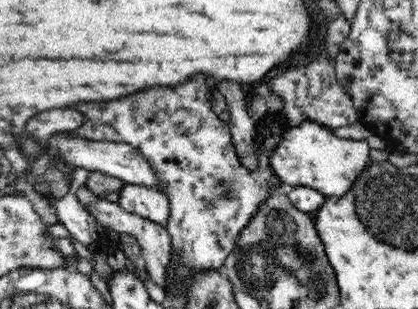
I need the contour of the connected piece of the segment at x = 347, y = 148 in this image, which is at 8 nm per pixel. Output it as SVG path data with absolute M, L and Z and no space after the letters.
M305 120L282 134L269 157L275 176L287 188L307 187L325 196L343 196L371 162L367 142L335 136L330 128Z

